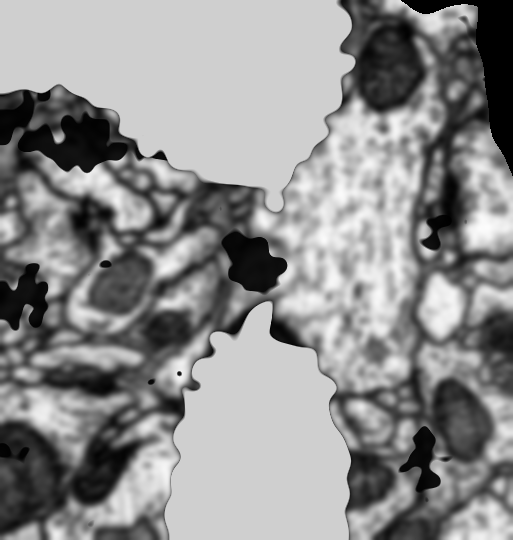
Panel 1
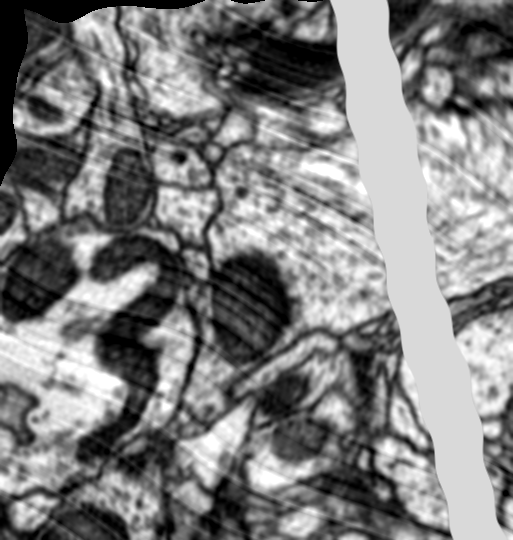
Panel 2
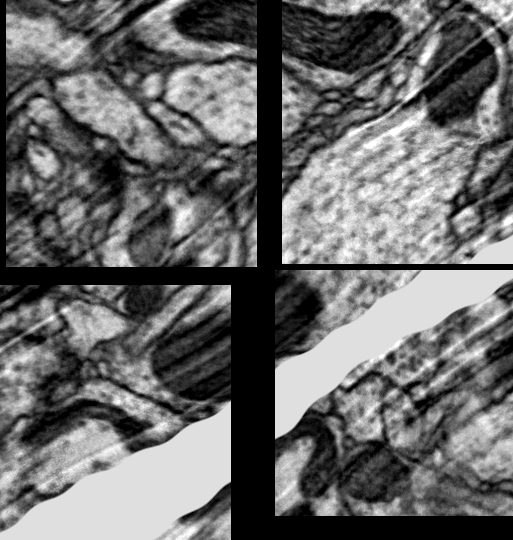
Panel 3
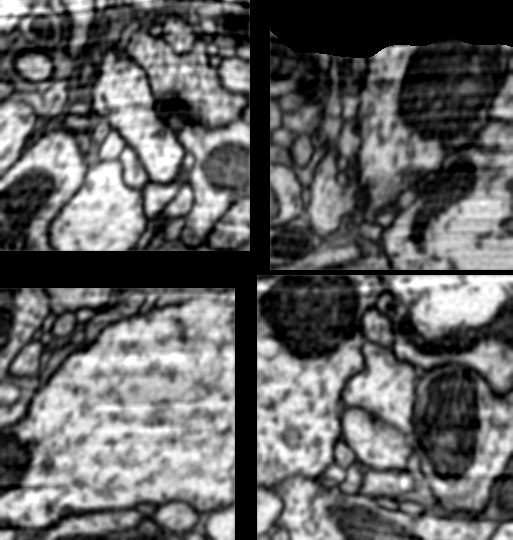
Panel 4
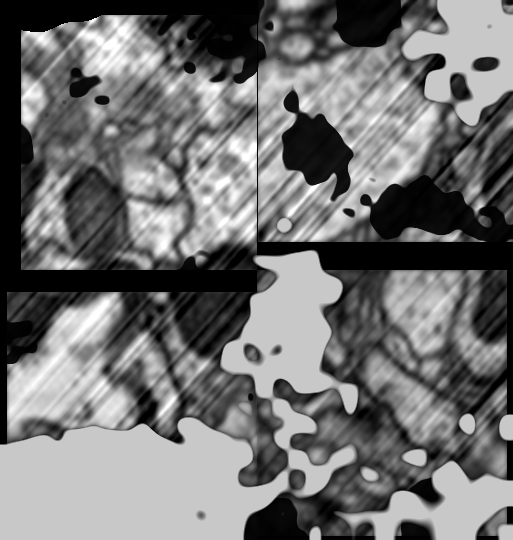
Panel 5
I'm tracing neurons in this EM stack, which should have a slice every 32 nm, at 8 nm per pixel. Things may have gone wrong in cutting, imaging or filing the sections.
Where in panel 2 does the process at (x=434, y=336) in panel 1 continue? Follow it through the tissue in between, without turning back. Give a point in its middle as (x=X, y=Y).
(x=324, y=120)

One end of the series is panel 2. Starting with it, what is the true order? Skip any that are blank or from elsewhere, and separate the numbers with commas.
2, 3, 5, 4, 1

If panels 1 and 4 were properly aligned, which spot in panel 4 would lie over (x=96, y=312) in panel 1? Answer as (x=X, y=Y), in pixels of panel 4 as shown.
(x=279, y=192)

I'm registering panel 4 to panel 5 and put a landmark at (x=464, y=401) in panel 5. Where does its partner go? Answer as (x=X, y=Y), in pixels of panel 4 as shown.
(x=89, y=110)

